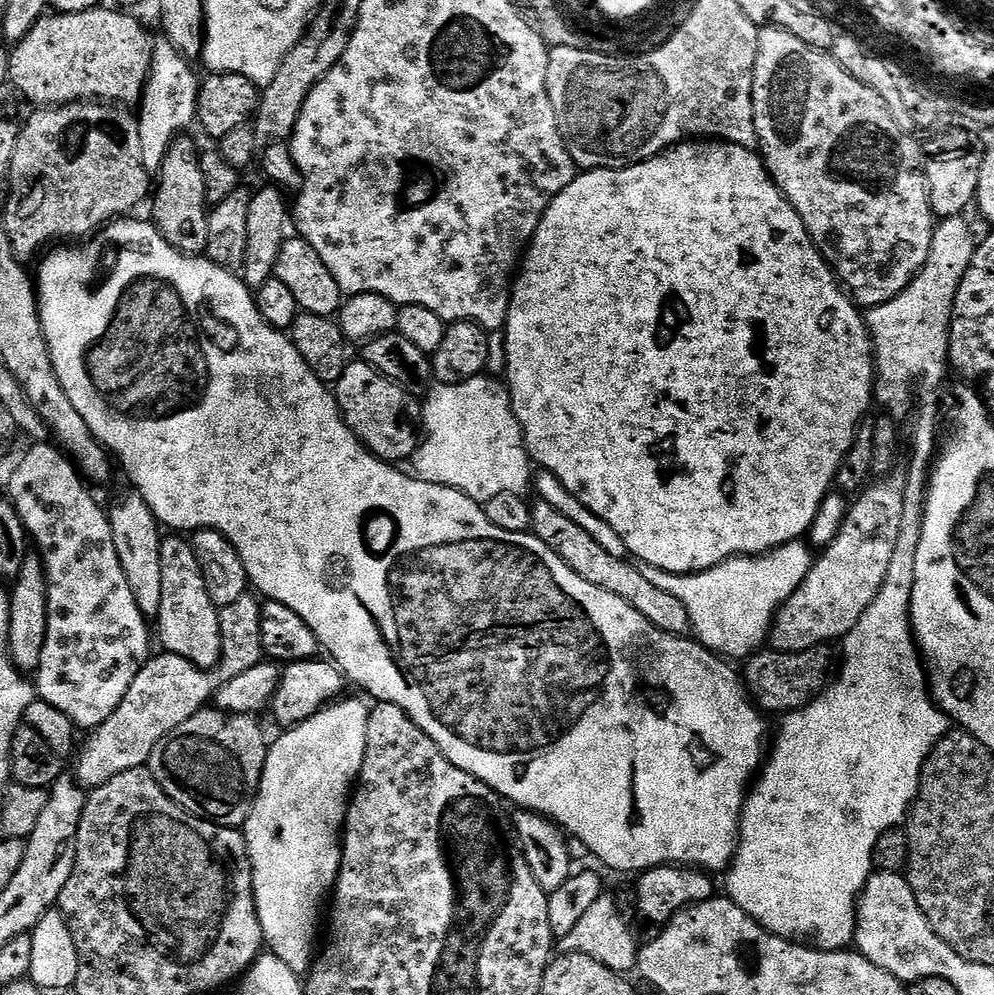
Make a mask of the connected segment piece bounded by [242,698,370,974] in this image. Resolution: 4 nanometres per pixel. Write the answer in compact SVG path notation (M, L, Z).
M340 698L322 709L318 714L314 714L306 722L298 726L281 731L277 740L271 741L268 749L268 757L264 763L264 773L260 779L260 788L256 791L256 798L252 802L252 812L248 820L244 823L242 829L244 840L248 843L248 860L252 863L252 889L256 899L256 909L258 910L258 922L262 926L264 943L267 951L271 955L278 957L290 970L297 974L304 974L311 969L312 961L318 952L318 940L316 944L316 935L321 935L322 920L320 924L320 907L325 907L330 893L336 886L336 875L340 873L340 849L342 847L342 833L344 830L344 819L348 817L348 805L350 797L354 791L354 785L360 779L362 762L366 754L366 730L368 729L369 705L364 705L360 700L348 700L349 698Z

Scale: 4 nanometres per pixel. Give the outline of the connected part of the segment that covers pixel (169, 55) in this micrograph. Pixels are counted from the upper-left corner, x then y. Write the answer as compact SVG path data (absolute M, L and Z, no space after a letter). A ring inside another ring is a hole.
M166 38L156 43L156 55L152 59L151 74L141 96L138 109L140 133L142 134L143 165L149 177L159 177L162 162L169 146L177 136L185 133L197 121L197 99L200 96L201 81L196 76L193 63L177 51Z

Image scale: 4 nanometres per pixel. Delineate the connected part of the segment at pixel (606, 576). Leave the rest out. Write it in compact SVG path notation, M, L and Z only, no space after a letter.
M537 499L531 505L531 509L531 533L538 537L547 548L554 550L579 577L585 578L586 582L593 583L594 586L606 590L607 593L622 598L664 633L685 637L691 631L689 612L682 602L672 594L667 594L666 591L651 585L646 576L640 572L639 567L628 564L630 562L627 559L615 558L608 550L603 550L602 546L594 542L594 538L586 533L586 530L578 526L576 522L570 521L570 518L566 518L546 501Z

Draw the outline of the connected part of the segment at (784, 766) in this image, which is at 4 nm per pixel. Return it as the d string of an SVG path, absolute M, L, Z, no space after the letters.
M924 446L916 447L905 472L905 494L903 495L902 523L899 525L898 542L894 545L890 566L887 567L886 578L875 595L870 606L858 619L858 624L842 639L844 645L844 665L839 665L834 679L828 687L815 696L804 708L787 713L776 732L776 745L771 745L762 767L751 785L744 801L744 811L740 814L740 835L736 846L736 855L727 869L727 899L732 900L750 918L754 918L768 932L785 938L803 938L821 950L844 950L853 943L856 932L856 902L864 883L872 875L872 851L874 842L891 828L900 828L905 823L908 809L912 807L920 785L920 771L924 759L932 753L932 747L950 731L950 721L940 711L930 695L930 685L926 679L926 668L918 651L916 637L912 634L912 591L914 590L914 562L918 558L918 542L922 538L922 522L924 521L924 503L928 497L928 478L934 462L934 452Z

